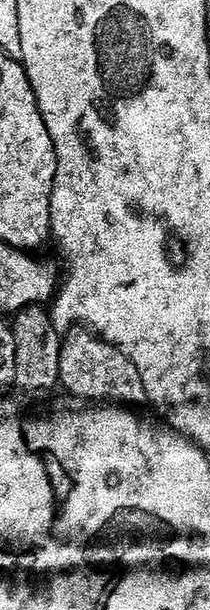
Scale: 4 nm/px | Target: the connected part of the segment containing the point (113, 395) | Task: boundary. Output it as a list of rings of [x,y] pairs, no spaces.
[[[80,327],[63,338],[59,384],[68,393],[81,397],[84,403],[115,403],[121,407],[140,407],[148,401],[148,392],[123,349],[101,341],[95,333]]]

